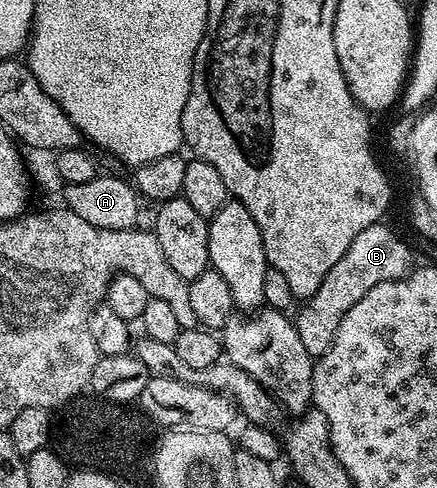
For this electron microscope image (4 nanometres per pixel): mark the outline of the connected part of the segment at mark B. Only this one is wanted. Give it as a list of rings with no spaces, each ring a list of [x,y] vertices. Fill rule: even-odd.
[[[380,222],[369,226],[361,230],[357,238],[353,238],[341,262],[337,262],[337,266],[333,266],[333,270],[325,274],[318,290],[300,307],[303,309],[300,310],[299,317],[294,317],[293,323],[297,334],[312,358],[318,358],[327,353],[337,334],[337,326],[341,326],[341,318],[345,318],[348,310],[357,302],[361,302],[361,298],[365,298],[365,294],[369,294],[373,286],[381,282],[399,280],[411,271],[412,249],[407,246],[402,235],[394,236],[385,225],[386,223]]]

